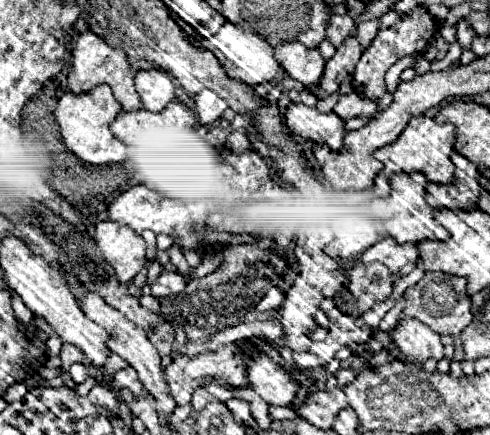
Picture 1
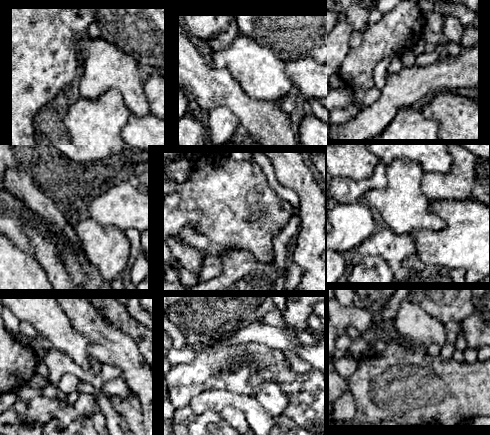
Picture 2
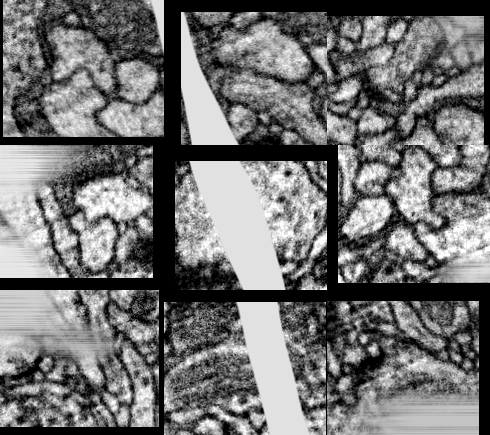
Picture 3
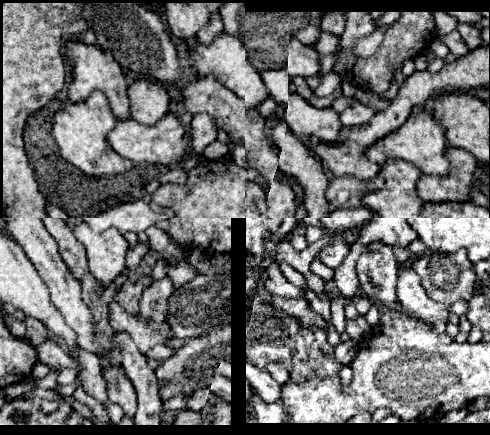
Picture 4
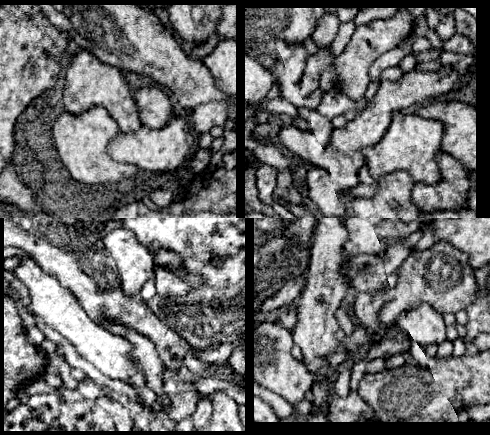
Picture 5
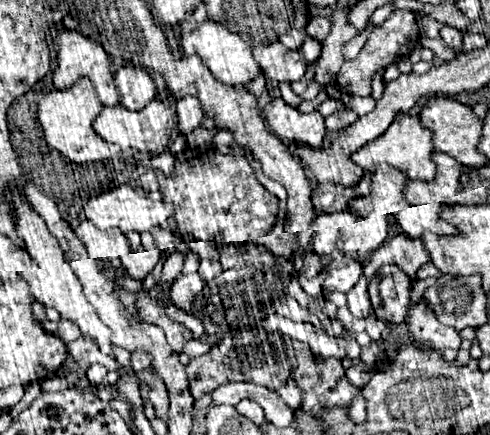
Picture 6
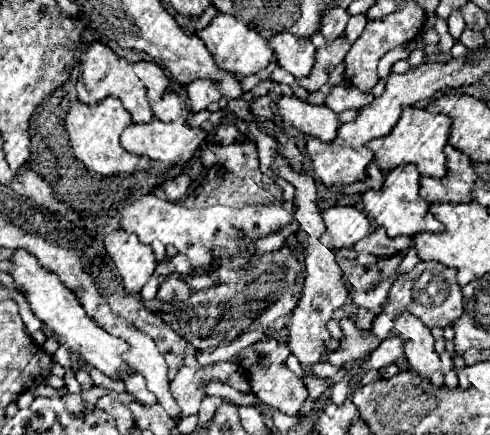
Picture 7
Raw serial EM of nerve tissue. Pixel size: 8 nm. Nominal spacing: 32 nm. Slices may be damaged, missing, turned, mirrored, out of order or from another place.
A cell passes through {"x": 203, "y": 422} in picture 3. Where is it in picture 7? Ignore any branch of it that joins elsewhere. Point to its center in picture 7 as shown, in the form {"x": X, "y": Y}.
{"x": 255, "y": 425}

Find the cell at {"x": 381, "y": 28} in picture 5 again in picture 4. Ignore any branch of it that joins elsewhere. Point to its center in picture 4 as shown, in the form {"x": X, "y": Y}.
{"x": 410, "y": 35}

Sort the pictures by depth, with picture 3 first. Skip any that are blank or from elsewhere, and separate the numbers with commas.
3, 4, 6, 2, 1, 7, 5

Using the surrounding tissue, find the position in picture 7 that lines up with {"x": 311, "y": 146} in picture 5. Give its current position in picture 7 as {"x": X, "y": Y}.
{"x": 312, "y": 118}

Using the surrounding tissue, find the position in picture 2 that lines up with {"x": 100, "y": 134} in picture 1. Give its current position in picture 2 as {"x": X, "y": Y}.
{"x": 112, "y": 142}

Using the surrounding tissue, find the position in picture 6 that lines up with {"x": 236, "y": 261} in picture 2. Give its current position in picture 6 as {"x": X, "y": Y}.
{"x": 253, "y": 253}

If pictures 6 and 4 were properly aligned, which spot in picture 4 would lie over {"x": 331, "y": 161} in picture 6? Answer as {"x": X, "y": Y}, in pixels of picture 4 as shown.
{"x": 347, "y": 158}

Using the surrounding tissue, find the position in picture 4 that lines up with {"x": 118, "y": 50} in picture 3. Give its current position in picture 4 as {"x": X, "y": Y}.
{"x": 129, "y": 71}

